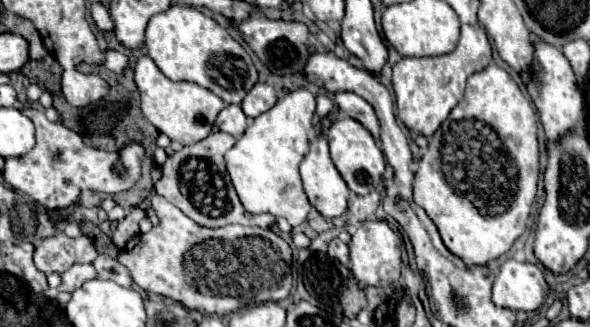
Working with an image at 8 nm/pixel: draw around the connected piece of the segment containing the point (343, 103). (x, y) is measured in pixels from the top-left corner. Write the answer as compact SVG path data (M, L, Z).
M338 92L338 94L334 94L334 102L346 116L358 120L380 144L380 126L378 126L374 108L362 96L358 96L354 92Z

